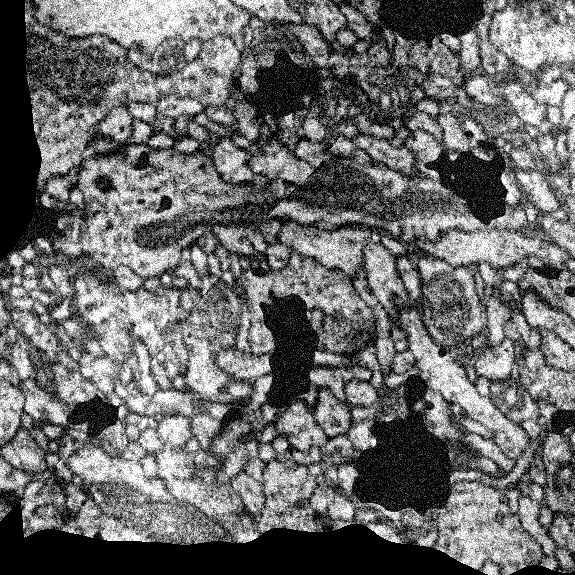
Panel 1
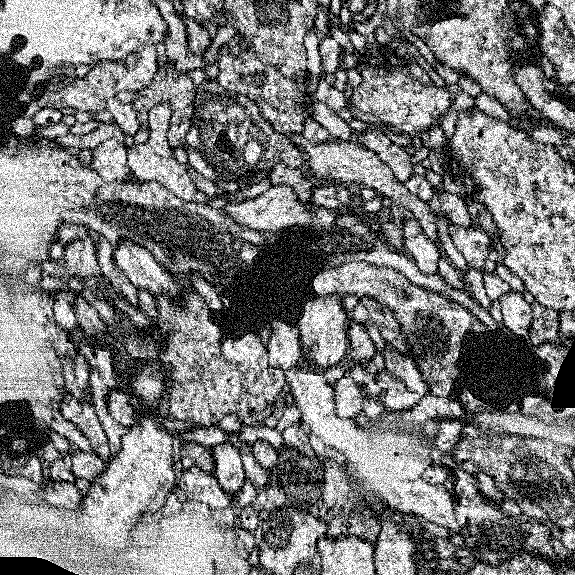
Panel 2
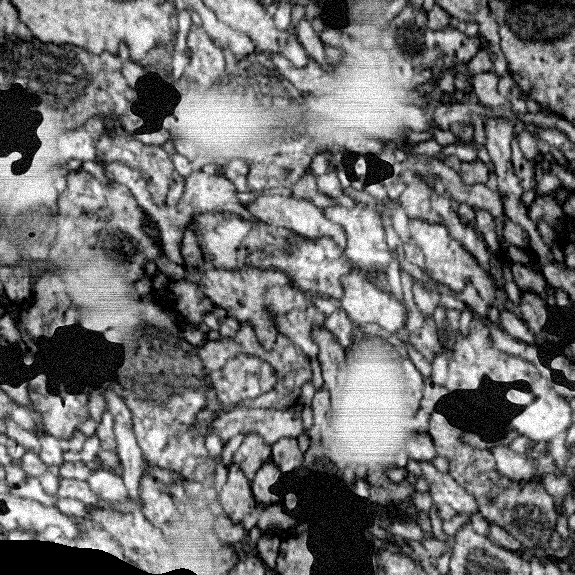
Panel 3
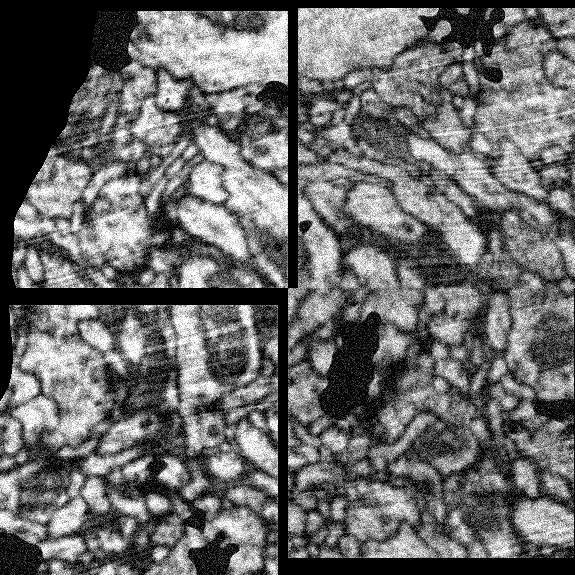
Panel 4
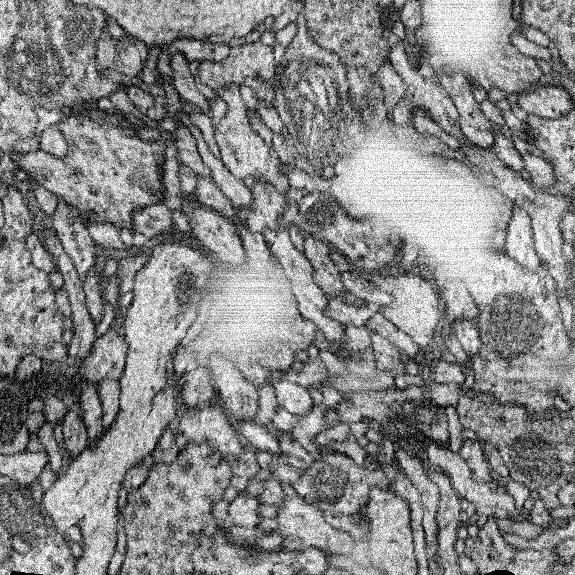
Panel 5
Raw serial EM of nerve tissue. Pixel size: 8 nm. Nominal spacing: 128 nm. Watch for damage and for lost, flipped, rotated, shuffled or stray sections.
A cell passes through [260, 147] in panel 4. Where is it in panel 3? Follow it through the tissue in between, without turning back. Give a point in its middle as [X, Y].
[282, 211]

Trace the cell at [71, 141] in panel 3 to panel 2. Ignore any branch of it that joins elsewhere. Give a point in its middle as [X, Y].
[24, 128]

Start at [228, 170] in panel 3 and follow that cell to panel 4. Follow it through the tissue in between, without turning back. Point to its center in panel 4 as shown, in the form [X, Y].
[232, 104]

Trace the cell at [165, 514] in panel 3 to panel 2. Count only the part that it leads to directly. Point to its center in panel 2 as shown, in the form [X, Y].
[81, 413]

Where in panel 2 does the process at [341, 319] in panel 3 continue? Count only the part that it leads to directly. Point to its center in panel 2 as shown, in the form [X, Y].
[284, 350]

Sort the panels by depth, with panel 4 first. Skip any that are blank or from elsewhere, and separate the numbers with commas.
4, 5, 2, 1, 3

